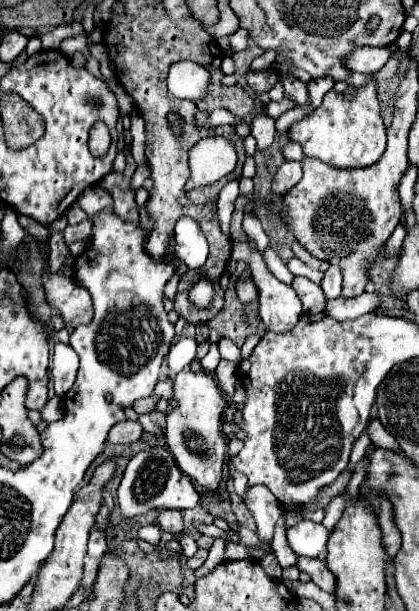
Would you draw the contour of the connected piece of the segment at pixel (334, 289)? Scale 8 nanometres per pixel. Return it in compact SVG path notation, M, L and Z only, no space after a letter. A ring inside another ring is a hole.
M330 267L322 279L322 289L328 299L336 299L342 295L342 273L340 267Z

